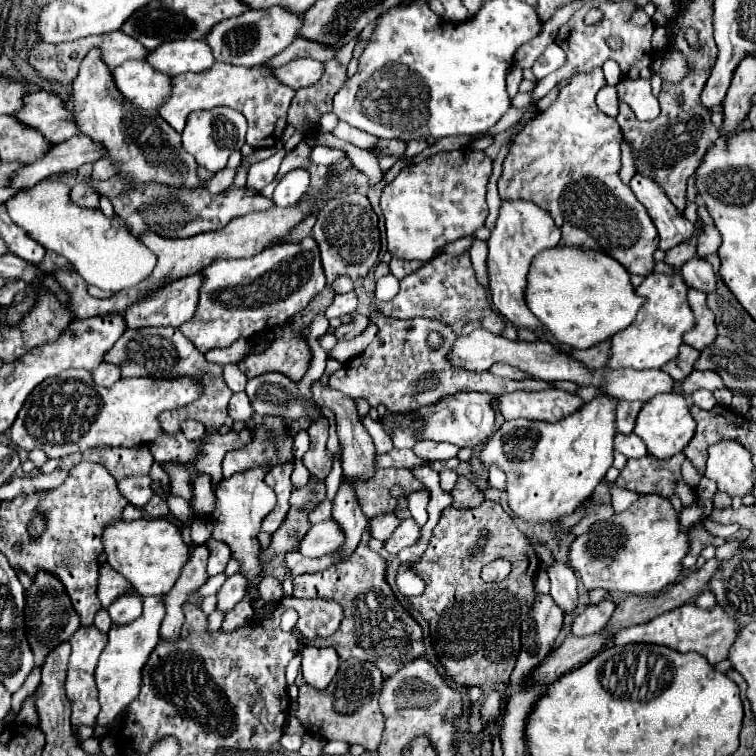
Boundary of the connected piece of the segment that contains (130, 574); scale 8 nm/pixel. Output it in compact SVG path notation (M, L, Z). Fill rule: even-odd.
M159 518L115 522L105 528L103 544L105 544L107 562L111 562L111 566L119 574L123 574L141 596L167 594L177 582L183 566L187 564L187 558L191 556L189 546L183 542L179 528L173 526L169 520L159 520Z

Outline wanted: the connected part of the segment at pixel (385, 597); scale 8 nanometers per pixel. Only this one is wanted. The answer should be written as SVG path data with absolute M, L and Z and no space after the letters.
M368 529L363 533L361 544L357 546L351 558L315 574L293 576L293 596L295 598L331 598L343 606L341 626L331 638L313 638L303 640L307 646L333 646L339 658L357 658L373 662L383 676L391 676L403 666L403 662L411 662L411 658L425 656L423 630L415 622L415 618L407 612L407 608L397 600L395 592L387 584L385 570L387 564L383 556L369 550L368 540L371 538Z

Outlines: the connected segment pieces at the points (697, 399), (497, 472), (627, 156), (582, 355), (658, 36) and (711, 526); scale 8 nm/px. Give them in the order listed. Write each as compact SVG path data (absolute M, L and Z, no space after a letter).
M697 390L695 394L691 394L691 400L695 406L699 406L703 410L711 410L715 406L713 392L709 392L709 390Z
M492 465L489 469L489 483L500 490L506 489L506 476L496 465Z
M623 142L623 168L621 168L621 178L623 182L629 184L629 180L635 176L635 166L633 166L633 156L631 156L631 148Z
M601 342L599 346L593 346L591 350L571 350L571 354L583 362L587 368L595 370L601 368L609 362L609 354L611 354L611 344L609 342Z
M663 26L655 28L653 38L651 38L651 46L653 46L653 50L655 50L655 52L661 52L663 48L667 48L667 42L669 42L669 32L667 32Z
M703 520L705 528L713 534L713 536L723 536L723 538L731 538L737 530L739 530L739 524L717 524L717 522L711 522L711 520Z

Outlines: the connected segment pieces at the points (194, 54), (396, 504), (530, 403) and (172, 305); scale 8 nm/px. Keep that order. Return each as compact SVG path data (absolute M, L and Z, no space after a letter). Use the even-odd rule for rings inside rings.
M183 38L179 42L165 42L163 46L151 50L147 62L169 76L179 76L185 72L203 72L215 64L211 48L205 40Z
M377 470L373 478L361 482L357 486L357 498L359 504L365 512L365 516L375 516L375 514L397 514L401 510L407 510L407 498L411 492L417 490L427 490L421 480L413 476L411 470ZM393 486L401 486L403 494L393 496L389 490Z
M559 388L541 392L513 392L499 398L499 408L505 420L527 418L541 422L561 420L585 406L583 398Z
M201 272L165 284L149 300L141 300L141 302L127 308L127 312L125 312L127 328L145 328L145 326L173 326L173 328L179 328L183 322L193 318L195 306L199 304L199 286L201 284L203 284L203 274Z

